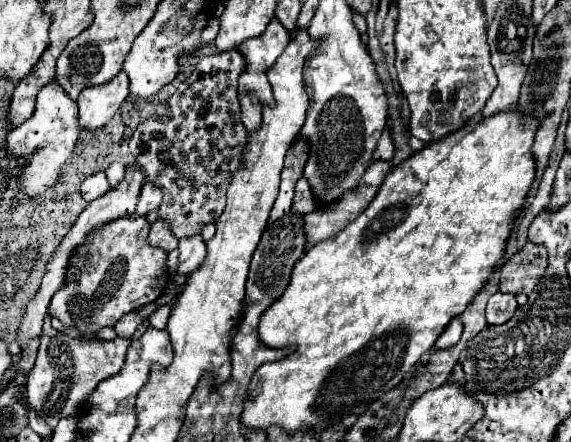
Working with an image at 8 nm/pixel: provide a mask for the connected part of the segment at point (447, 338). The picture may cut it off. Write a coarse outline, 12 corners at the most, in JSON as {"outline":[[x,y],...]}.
{"outline":[[453,318],[435,348],[451,348],[461,338],[461,322]]}

